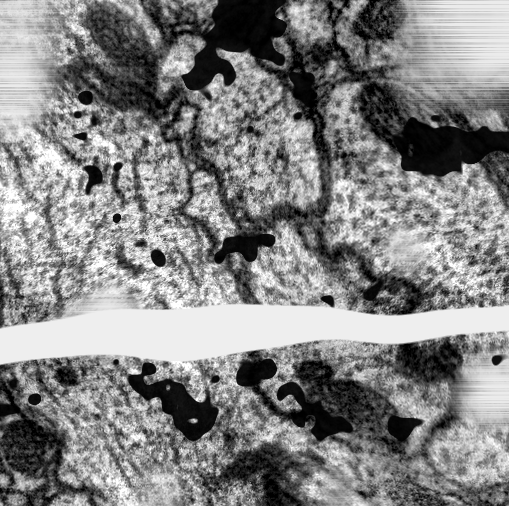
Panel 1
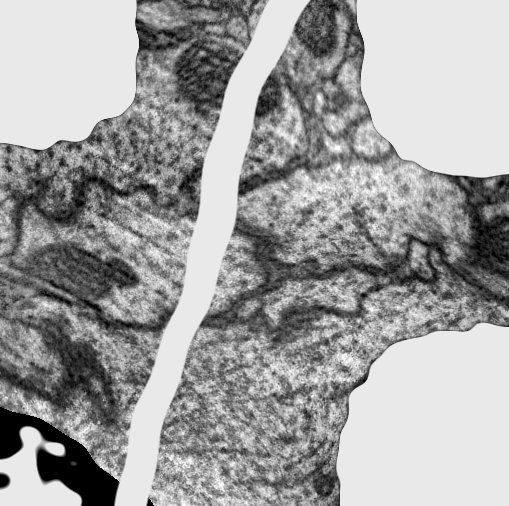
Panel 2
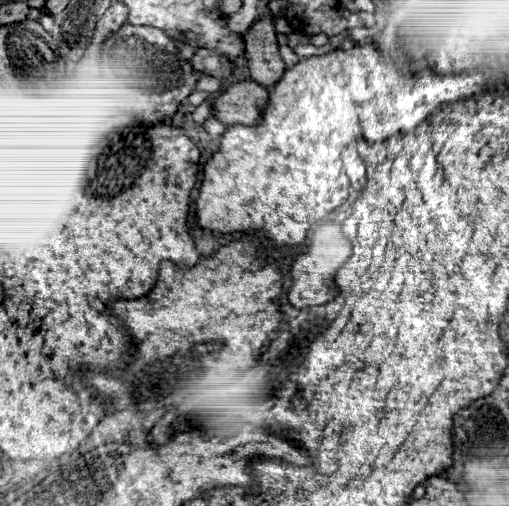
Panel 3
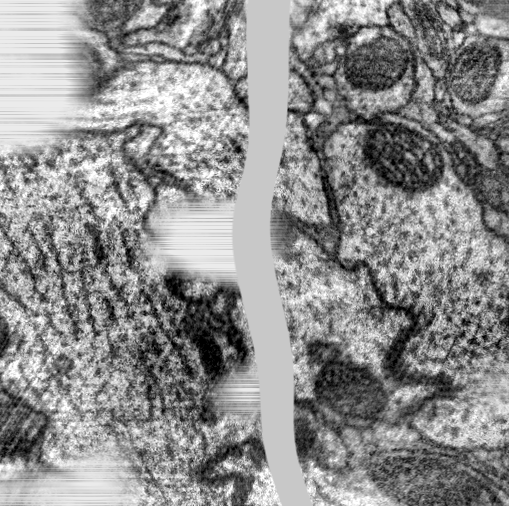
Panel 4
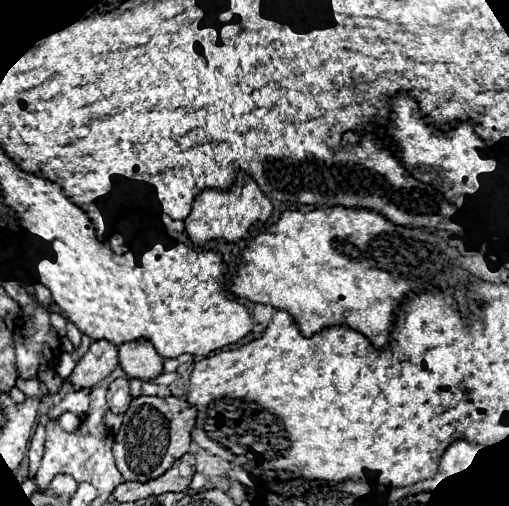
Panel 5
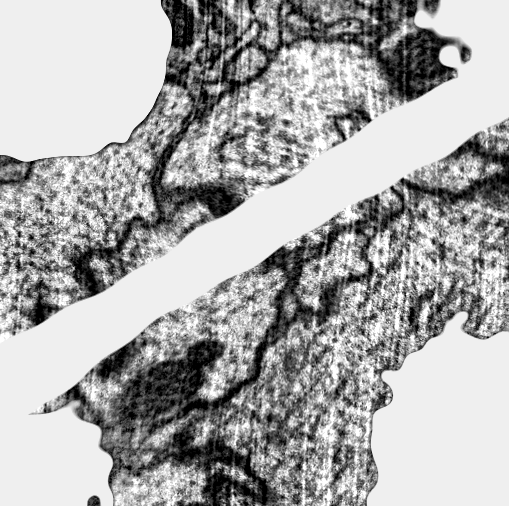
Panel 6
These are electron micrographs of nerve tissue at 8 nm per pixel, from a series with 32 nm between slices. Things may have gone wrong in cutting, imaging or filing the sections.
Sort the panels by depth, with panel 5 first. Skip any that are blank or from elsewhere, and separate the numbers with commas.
5, 3, 4, 6, 2, 1

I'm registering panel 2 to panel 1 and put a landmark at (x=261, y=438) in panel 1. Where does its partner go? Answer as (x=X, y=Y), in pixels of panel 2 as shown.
(x=103, y=356)

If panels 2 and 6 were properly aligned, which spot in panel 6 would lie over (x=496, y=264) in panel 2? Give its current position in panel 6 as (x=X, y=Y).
(x=409, y=93)

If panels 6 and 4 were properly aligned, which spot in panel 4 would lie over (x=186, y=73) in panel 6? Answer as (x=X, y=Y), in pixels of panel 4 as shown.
(x=345, y=110)

